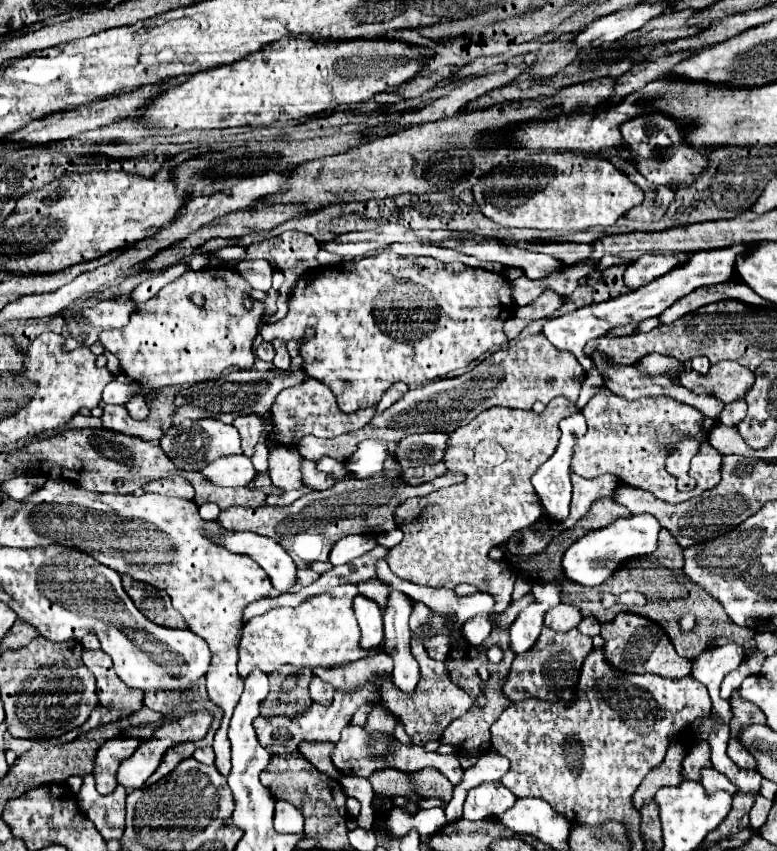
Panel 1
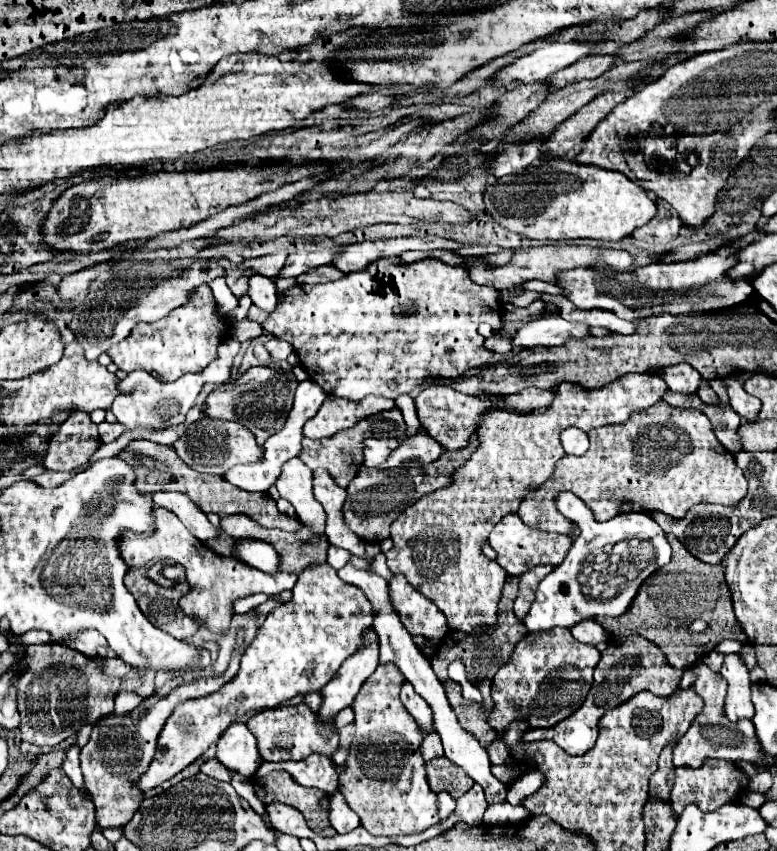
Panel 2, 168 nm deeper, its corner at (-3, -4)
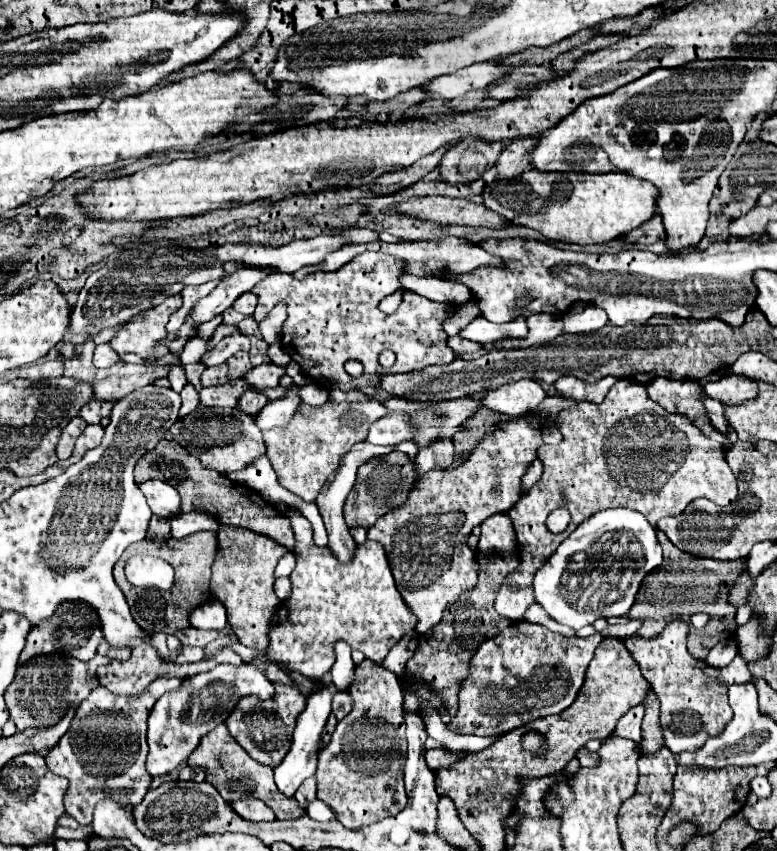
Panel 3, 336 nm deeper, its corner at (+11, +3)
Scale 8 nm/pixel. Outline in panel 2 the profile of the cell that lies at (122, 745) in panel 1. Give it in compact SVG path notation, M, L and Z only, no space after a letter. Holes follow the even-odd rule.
M237 627L236 631L236 648L232 653L232 658L227 671L223 677L217 679L197 679L189 685L183 685L179 689L175 689L173 693L169 693L167 697L163 697L161 701L157 701L151 709L141 711L141 713L133 713L133 715L111 715L107 719L103 719L103 725L99 725L101 733L91 735L89 743L83 747L81 751L81 771L87 783L87 789L91 791L93 797L93 805L97 809L97 819L99 819L99 827L125 827L125 823L131 821L131 815L135 811L135 807L141 805L143 801L143 793L139 791L139 787L135 787L139 775L147 769L147 765L151 763L153 755L155 755L155 747L157 747L157 737L167 721L167 717L171 715L171 711L175 709L175 705L187 701L187 699L195 699L195 697L205 697L209 693L215 693L223 687L223 683L231 681L233 675L237 674L240 667L239 651L245 643L245 629Z

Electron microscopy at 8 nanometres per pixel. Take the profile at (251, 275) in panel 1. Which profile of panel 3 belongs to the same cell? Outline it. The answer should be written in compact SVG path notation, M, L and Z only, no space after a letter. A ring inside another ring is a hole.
M245 292L243 296L239 296L235 302L233 302L233 310L245 314L245 316L253 316L253 310L257 306L257 296L253 296L253 292Z

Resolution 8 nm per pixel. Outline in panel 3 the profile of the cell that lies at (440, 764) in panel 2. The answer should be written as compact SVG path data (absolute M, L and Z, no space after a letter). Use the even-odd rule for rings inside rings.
M433 748L433 750L427 750L427 762L431 766L431 770L439 770L443 766L449 766L451 762L456 762L459 756L445 748Z

